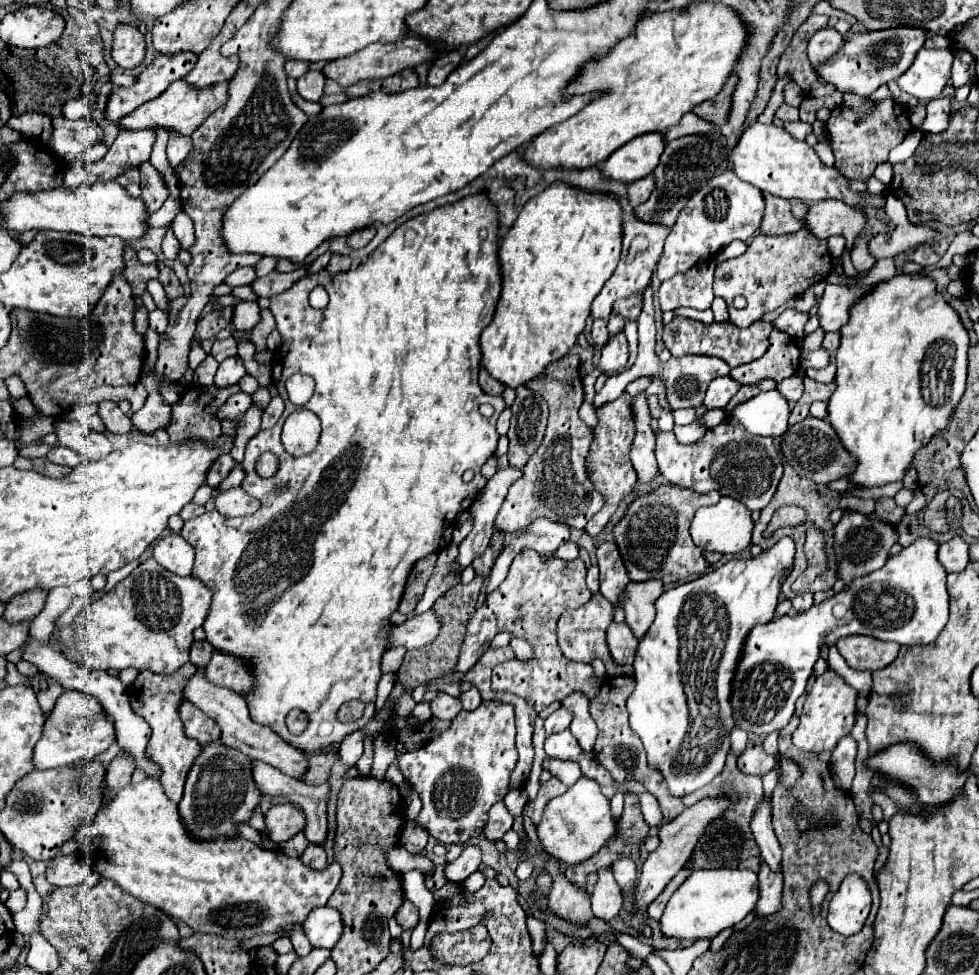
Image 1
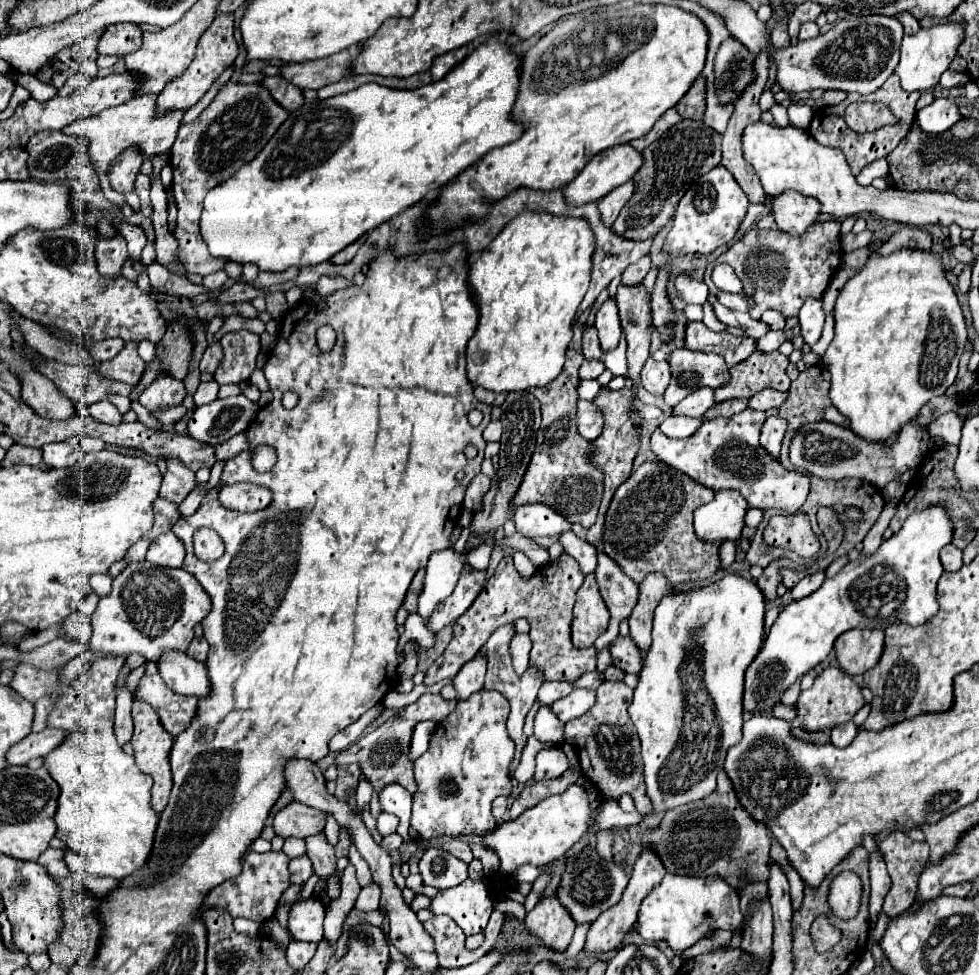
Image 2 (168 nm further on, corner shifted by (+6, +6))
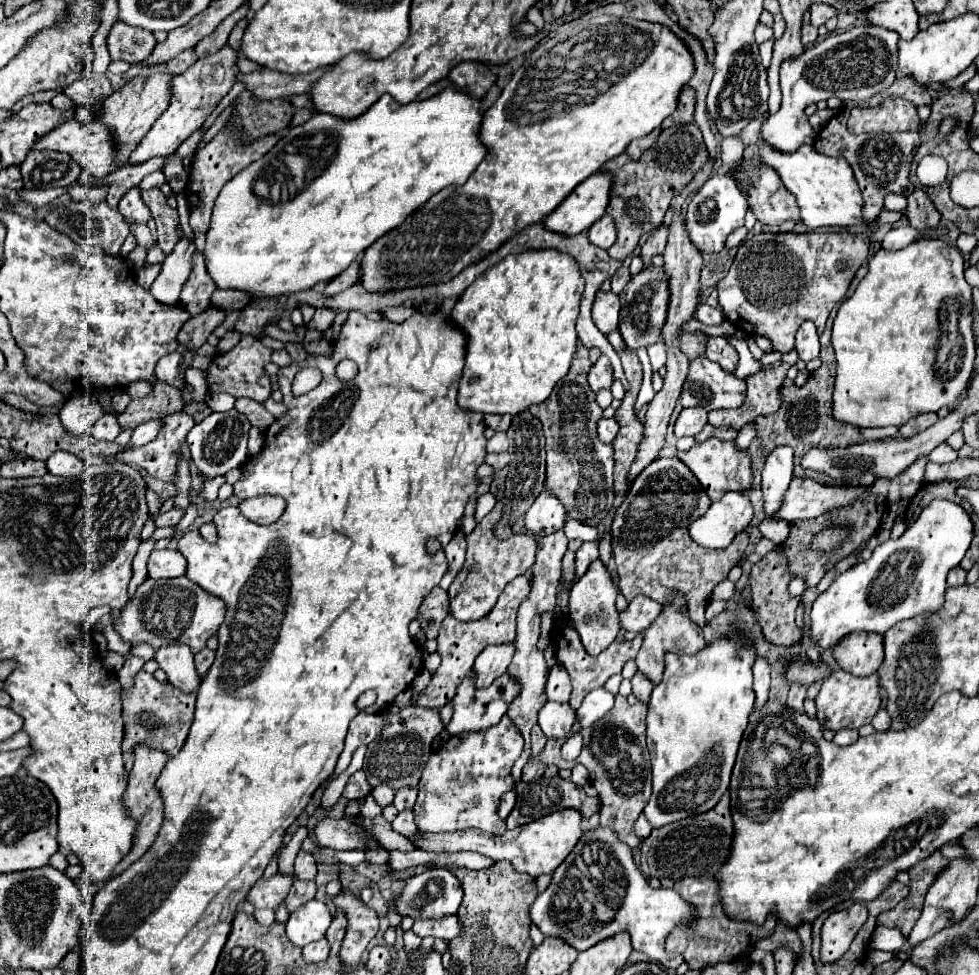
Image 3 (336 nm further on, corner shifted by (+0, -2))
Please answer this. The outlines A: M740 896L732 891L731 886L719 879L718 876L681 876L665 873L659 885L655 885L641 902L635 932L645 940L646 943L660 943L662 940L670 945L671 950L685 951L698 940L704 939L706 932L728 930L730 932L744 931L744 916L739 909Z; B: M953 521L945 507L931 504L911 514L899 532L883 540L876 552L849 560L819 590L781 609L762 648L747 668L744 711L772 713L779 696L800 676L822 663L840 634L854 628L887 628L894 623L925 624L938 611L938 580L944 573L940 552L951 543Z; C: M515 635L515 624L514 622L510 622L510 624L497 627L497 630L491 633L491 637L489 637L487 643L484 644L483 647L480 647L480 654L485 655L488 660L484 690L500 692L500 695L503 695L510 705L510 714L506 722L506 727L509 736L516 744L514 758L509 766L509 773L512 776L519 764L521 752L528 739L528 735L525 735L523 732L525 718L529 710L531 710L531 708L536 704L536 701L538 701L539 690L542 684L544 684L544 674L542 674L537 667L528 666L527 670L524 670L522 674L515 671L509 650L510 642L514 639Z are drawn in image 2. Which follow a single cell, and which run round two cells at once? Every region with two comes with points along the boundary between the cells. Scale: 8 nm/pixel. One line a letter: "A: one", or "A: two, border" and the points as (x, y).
A: one
B: one
C: one

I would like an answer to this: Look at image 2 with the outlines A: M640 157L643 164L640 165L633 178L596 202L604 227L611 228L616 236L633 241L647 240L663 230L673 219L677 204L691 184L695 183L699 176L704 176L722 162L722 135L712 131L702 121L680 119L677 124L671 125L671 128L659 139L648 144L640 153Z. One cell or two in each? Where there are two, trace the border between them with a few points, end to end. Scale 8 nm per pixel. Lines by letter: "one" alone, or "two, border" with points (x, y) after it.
A: two, border (632, 179), (634, 189), (629, 199), (622, 206), (611, 228)

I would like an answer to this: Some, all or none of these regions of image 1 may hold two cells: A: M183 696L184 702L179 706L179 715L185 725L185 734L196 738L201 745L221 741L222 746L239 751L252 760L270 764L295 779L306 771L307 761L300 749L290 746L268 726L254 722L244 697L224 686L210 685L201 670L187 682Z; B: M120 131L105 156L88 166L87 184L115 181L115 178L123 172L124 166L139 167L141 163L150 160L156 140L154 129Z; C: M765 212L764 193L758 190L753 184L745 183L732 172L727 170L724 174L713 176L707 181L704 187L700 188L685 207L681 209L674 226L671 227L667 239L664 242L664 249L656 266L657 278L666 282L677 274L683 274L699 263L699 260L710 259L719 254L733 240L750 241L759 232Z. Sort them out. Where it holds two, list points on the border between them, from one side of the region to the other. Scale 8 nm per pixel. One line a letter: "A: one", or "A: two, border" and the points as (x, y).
A: two, border (184, 701), (188, 700), (200, 708), (218, 725), (220, 740)
B: one
C: one

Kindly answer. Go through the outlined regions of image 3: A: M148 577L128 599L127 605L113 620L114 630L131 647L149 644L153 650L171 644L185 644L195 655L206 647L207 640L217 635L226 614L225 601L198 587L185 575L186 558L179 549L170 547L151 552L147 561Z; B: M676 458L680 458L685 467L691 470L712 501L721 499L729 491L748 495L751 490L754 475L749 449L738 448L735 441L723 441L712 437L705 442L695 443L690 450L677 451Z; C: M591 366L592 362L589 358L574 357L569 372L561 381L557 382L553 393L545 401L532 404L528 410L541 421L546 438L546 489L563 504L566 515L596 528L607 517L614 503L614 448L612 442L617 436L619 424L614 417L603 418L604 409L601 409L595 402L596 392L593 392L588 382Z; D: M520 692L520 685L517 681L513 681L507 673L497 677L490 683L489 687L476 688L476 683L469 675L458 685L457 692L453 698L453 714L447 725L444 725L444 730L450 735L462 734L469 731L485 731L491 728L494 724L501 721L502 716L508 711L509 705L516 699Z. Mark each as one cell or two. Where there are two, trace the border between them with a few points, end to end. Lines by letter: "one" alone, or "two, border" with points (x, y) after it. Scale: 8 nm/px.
A: two, border (184, 575), (181, 574), (177, 577), (167, 578), (148, 577)
B: one
C: two, border (602, 416), (596, 422), (596, 435), (601, 442), (611, 445)
D: one

